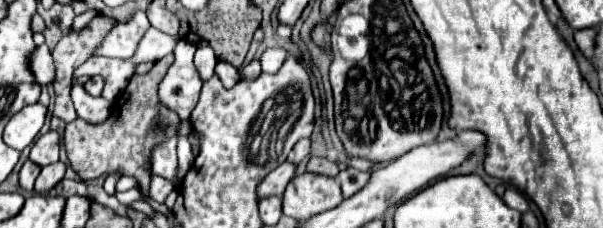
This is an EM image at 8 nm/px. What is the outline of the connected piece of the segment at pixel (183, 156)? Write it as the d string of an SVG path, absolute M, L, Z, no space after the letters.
M182 138L182 142L178 142L177 155L178 178L176 180L182 180L190 169L192 162L194 162L194 154L192 154L192 146L190 146L188 138Z

